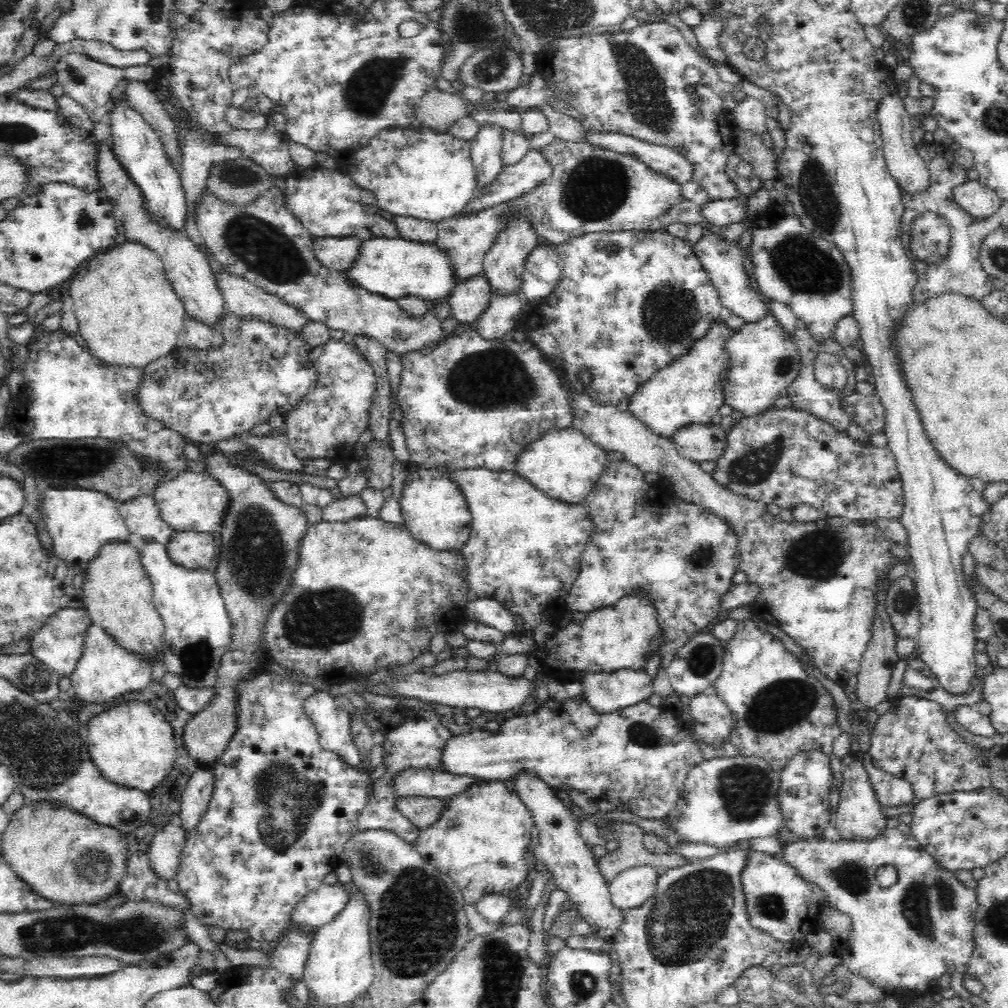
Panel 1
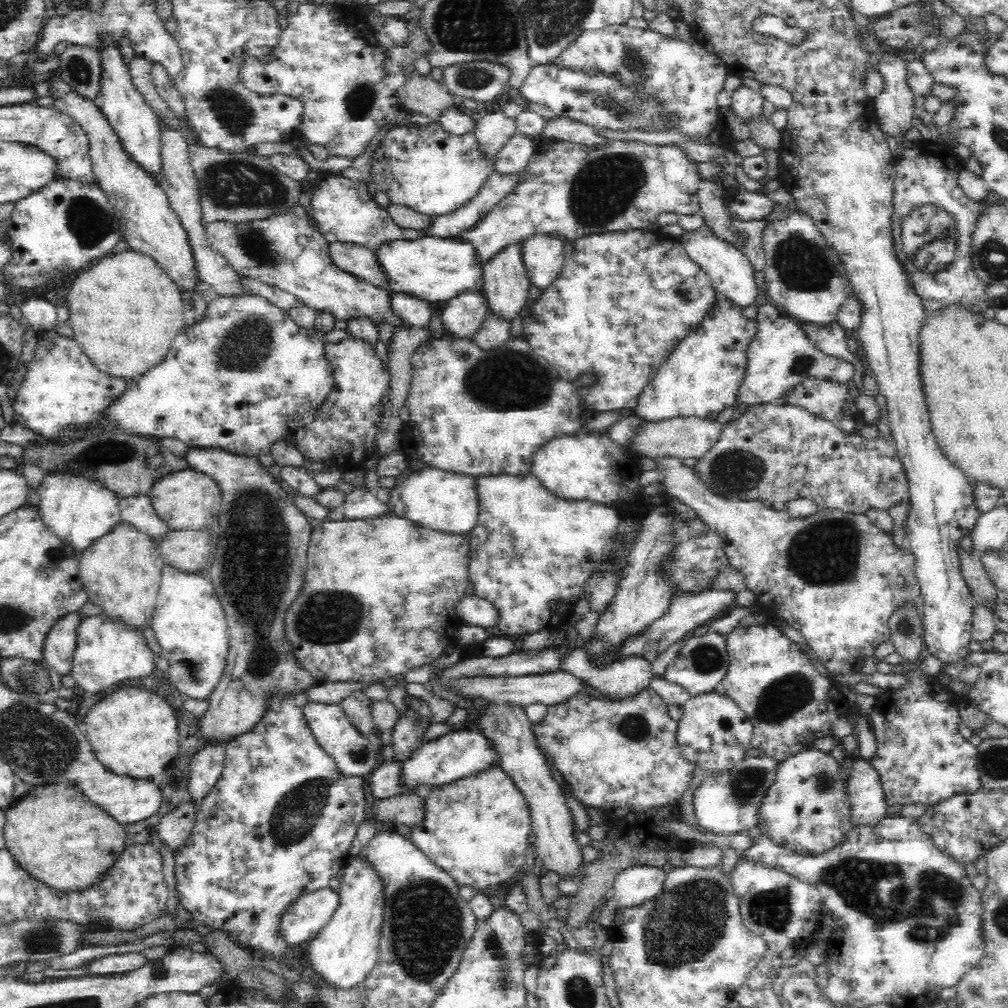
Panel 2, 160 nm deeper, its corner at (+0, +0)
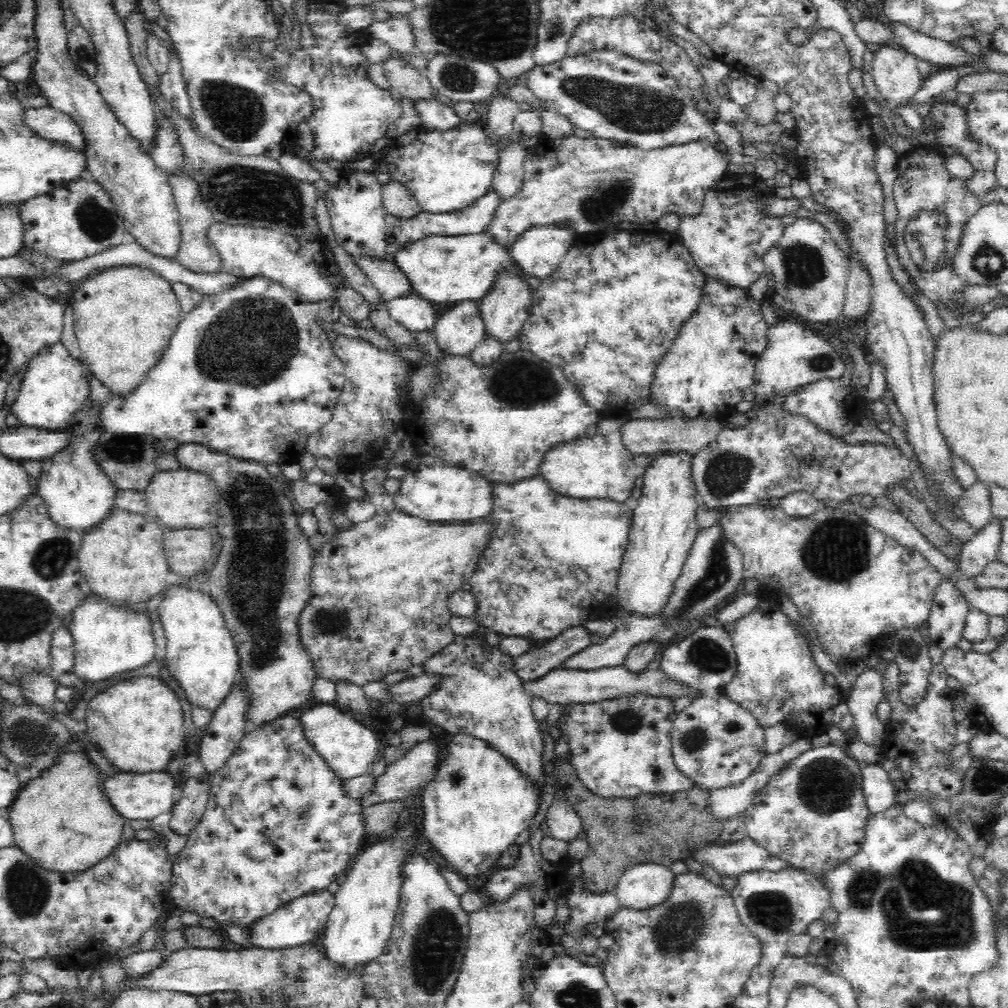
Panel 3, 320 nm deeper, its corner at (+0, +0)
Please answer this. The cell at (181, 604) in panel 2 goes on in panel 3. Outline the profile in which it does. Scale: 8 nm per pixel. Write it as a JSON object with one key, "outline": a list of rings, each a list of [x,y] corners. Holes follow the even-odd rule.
{"outline":[[[168,585],[162,596],[162,601],[156,606],[158,620],[164,628],[166,647],[163,656],[170,676],[180,685],[186,698],[192,706],[216,710],[232,691],[232,686],[238,674],[238,655],[233,636],[225,623],[222,611],[212,595],[204,594],[202,590],[186,588],[186,586]]]}

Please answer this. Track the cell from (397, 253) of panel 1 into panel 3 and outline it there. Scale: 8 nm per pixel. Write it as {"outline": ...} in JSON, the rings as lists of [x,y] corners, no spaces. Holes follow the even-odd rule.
{"outline":[[[482,233],[424,238],[396,250],[392,262],[408,279],[412,292],[418,294],[423,300],[436,304],[454,304],[460,300],[479,301],[488,294],[500,270],[518,272],[534,291],[542,284],[541,280],[524,275],[514,263],[509,250],[497,246],[492,239]]]}

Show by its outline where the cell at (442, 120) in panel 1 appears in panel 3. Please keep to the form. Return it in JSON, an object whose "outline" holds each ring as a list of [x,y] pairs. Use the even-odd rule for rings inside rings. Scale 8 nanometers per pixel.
{"outline":[[[399,55],[384,60],[381,66],[386,80],[392,88],[398,90],[401,98],[418,104],[438,96],[439,92],[432,88],[425,73],[406,63]]]}

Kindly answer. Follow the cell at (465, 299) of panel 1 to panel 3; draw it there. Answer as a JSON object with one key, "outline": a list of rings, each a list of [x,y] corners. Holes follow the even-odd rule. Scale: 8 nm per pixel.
{"outline":[[[460,300],[435,322],[433,333],[439,348],[448,355],[468,355],[486,337],[479,302]]]}

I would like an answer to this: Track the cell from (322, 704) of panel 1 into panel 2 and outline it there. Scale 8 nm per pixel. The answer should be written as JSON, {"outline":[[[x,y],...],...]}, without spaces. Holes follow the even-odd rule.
{"outline":[[[309,700],[303,708],[303,714],[306,724],[312,730],[319,746],[332,756],[342,774],[367,778],[377,768],[376,752],[373,751],[370,741],[368,738],[360,736],[360,733],[352,726],[340,703],[332,704]]]}

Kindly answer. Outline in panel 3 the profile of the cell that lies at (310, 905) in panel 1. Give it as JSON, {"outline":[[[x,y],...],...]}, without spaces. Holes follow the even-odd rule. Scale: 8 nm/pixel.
{"outline":[[[327,888],[299,896],[281,906],[274,914],[268,914],[267,917],[256,922],[256,926],[252,926],[248,932],[249,941],[252,942],[253,946],[262,949],[294,948],[314,941],[314,938],[323,932],[334,903],[335,896]]]}

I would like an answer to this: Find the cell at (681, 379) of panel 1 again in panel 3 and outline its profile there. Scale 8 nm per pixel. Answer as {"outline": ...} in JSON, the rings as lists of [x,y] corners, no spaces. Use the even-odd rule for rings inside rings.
{"outline":[[[708,277],[699,310],[696,310],[696,313],[684,323],[680,334],[672,342],[670,350],[662,357],[654,372],[649,403],[664,409],[668,417],[677,419],[702,417],[717,420],[716,418],[726,416],[734,410],[744,396],[744,389],[752,385],[755,362],[766,344],[769,325],[764,321],[761,307],[759,302],[752,301],[748,297],[747,291],[728,288]],[[726,305],[735,307],[732,314],[724,313],[723,307]]]}

